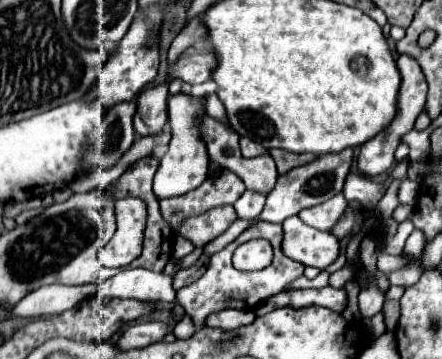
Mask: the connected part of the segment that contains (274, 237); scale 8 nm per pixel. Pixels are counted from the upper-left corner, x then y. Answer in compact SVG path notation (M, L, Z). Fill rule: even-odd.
M258 223L258 225L250 227L238 239L234 239L230 245L226 245L222 251L218 251L218 253L214 253L210 257L210 265L208 265L206 273L196 283L192 283L188 287L182 287L176 293L178 303L182 305L184 313L192 317L196 329L202 329L204 327L204 321L206 321L206 317L210 313L216 313L216 311L222 311L222 309L246 309L248 305L258 305L266 297L272 297L274 293L280 293L288 283L292 283L296 277L302 275L304 265L302 263L296 263L296 261L292 261L292 259L288 259L288 257L282 255L280 239L282 239L282 225ZM254 237L262 237L262 239L266 239L266 241L272 243L274 261L266 269L262 269L262 271L238 271L238 269L234 269L232 267L234 247L238 247L244 241L250 241Z

